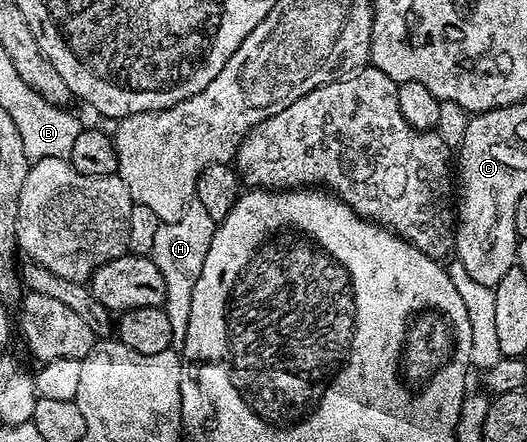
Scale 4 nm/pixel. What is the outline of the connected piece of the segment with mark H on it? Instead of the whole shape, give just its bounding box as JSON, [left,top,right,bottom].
[151,198,215,350]

